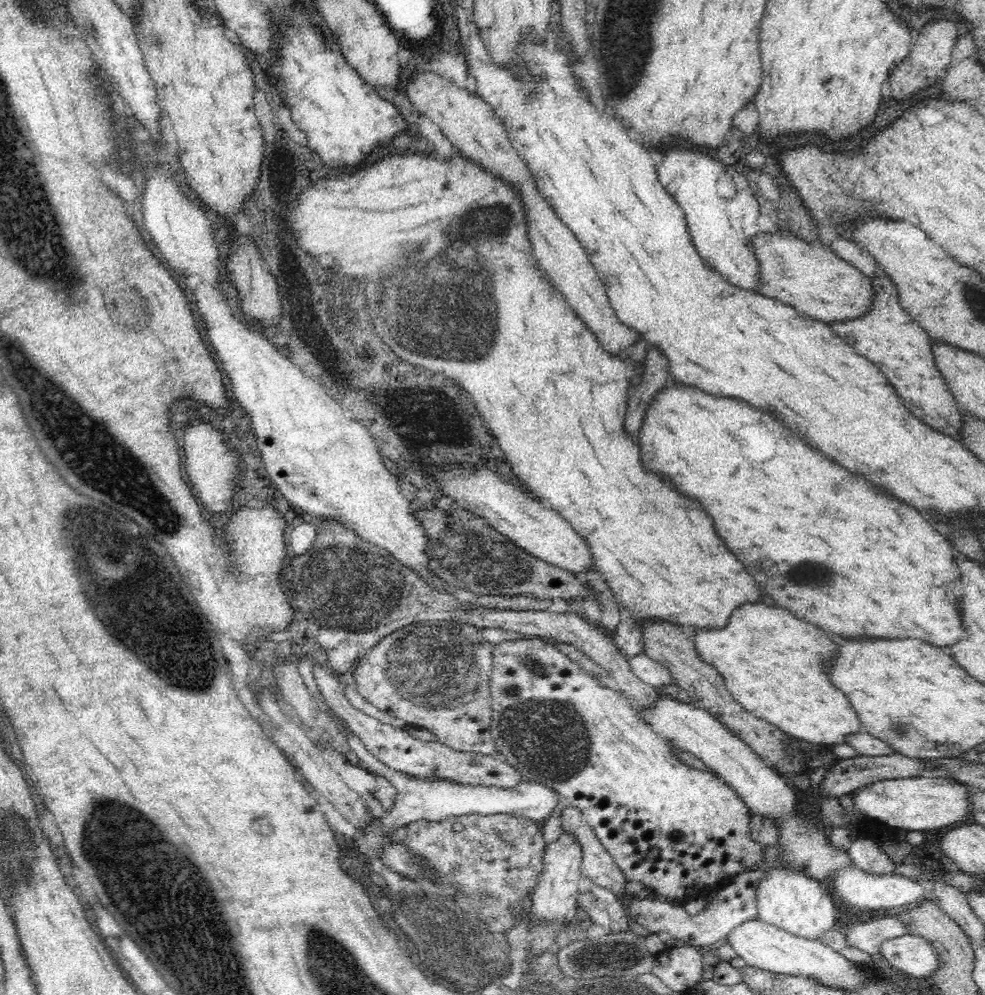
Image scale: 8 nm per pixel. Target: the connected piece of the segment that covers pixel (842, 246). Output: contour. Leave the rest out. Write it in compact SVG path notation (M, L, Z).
M837 235L828 247L844 263L852 265L869 278L873 286L873 299L867 313L857 319L829 323L830 328L836 336L845 339L860 356L874 363L885 374L888 382L896 389L898 398L903 400L905 407L910 408L918 420L936 432L961 439L959 428L964 413L946 386L942 373L936 368L931 348L934 340L901 307L894 283L865 250L842 235Z

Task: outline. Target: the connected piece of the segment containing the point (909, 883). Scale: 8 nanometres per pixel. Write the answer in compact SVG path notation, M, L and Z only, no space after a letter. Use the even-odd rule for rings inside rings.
M856 865L836 871L832 876L832 895L836 900L851 904L856 910L898 910L914 904L920 899L933 899L931 880L912 879L903 875L885 874L876 876L864 872Z

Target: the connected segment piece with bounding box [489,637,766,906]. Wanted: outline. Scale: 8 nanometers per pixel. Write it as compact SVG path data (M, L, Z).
M542 639L506 640L495 644L493 648L493 665L489 680L491 696L491 731L496 740L495 745L500 757L511 764L526 782L542 784L566 797L570 806L582 811L585 821L595 832L605 851L614 859L615 865L622 871L626 880L642 882L657 895L666 896L672 905L682 905L696 897L703 896L708 887L722 886L730 882L737 874L748 871L754 864L762 861L762 850L766 846L750 840L749 822L752 813L739 794L714 772L697 770L678 758L676 752L681 751L674 745L666 743L658 733L645 723L638 711L632 708L629 698L620 691L614 691L598 682L584 671L580 665L571 660L562 650L550 645Z

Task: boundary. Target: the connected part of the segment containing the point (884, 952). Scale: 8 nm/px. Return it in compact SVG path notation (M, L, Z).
M906 933L885 941L880 954L889 969L913 979L929 978L940 963L936 946L932 946L925 936L917 934Z

